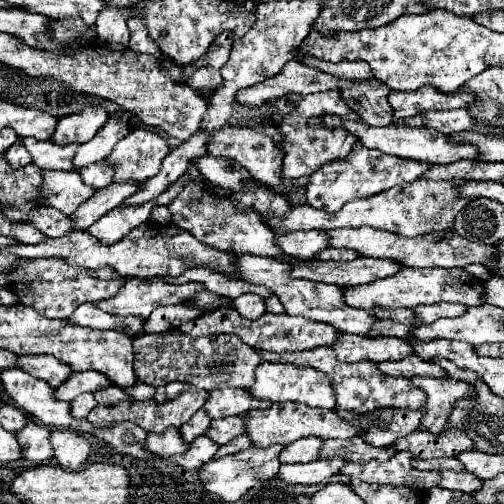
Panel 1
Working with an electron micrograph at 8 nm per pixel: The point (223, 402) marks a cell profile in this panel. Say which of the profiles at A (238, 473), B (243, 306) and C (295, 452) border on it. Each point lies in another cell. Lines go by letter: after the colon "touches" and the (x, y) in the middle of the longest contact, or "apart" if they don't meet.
A: apart
B: apart
C: apart

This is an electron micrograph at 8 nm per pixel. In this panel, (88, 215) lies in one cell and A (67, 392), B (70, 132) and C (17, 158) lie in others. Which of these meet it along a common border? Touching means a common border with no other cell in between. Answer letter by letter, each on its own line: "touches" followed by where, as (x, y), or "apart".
A: apart
B: apart
C: apart

